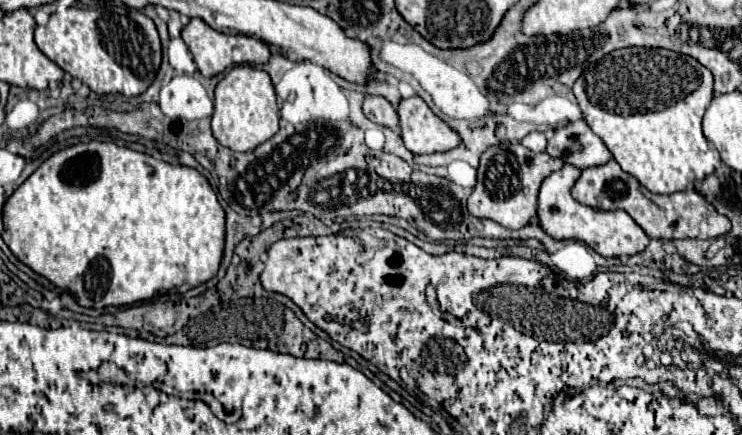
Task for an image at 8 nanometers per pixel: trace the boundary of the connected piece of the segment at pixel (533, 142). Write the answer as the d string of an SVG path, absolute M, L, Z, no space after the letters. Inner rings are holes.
M534 131L522 139L522 145L532 149L532 151L544 151L546 149L546 137L540 131Z

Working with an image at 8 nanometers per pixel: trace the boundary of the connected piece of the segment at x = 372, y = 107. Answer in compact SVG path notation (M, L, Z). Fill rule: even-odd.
M366 95L364 99L364 115L384 127L390 129L398 129L398 113L396 107L392 103L388 103L384 97L376 97L376 95Z

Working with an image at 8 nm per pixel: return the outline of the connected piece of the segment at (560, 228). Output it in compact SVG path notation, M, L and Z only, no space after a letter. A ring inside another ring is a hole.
M564 165L560 171L548 175L540 187L538 195L538 219L540 227L554 239L576 239L592 247L602 257L622 257L636 255L646 249L650 237L642 231L642 227L626 213L626 211L602 211L586 207L572 199L570 189L574 181L580 177L580 169L572 165Z

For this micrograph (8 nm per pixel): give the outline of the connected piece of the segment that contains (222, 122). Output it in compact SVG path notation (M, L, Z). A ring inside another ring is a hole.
M250 65L234 67L214 89L212 131L220 145L234 151L252 151L278 131L280 109L270 75Z

